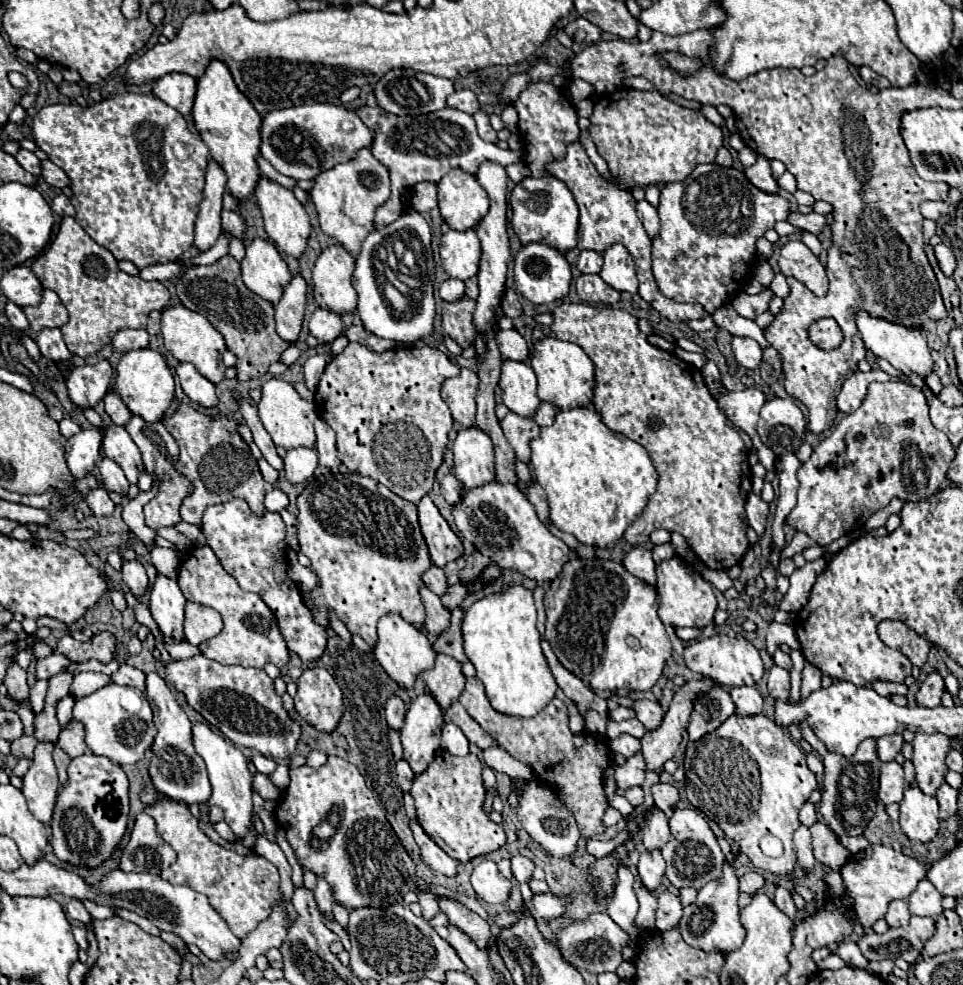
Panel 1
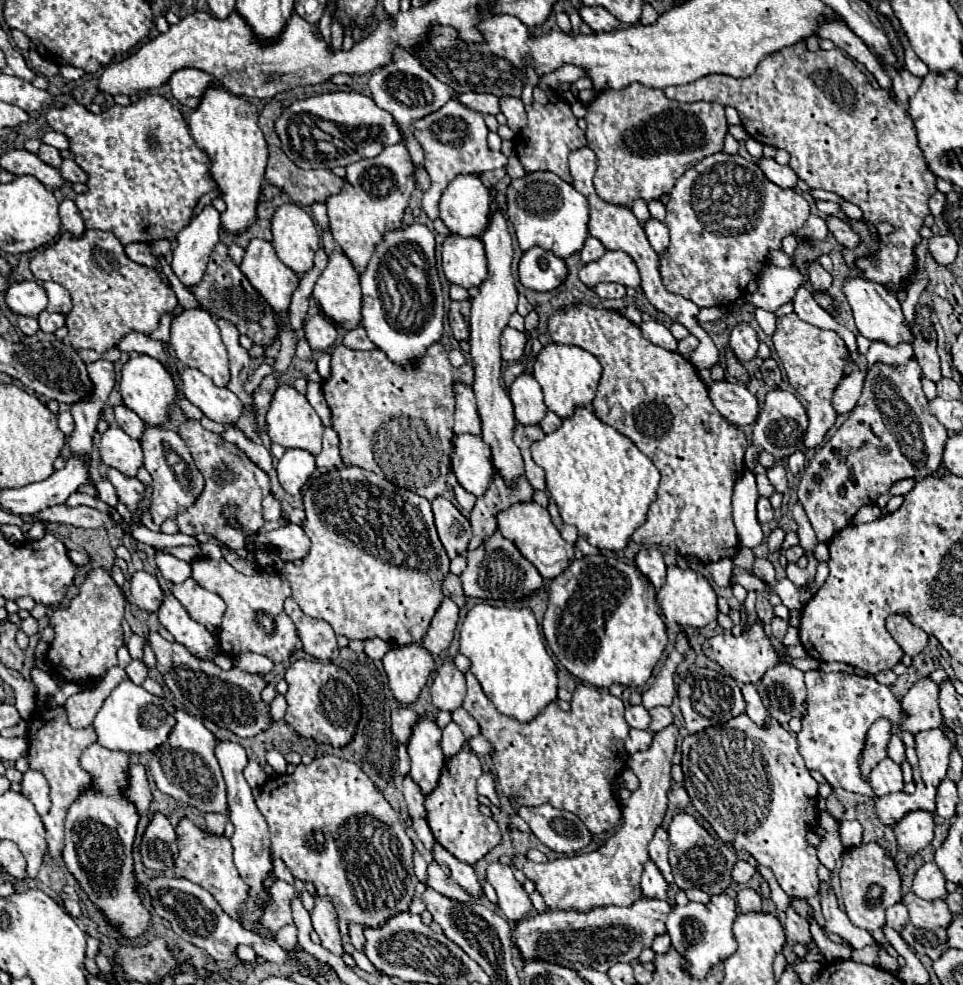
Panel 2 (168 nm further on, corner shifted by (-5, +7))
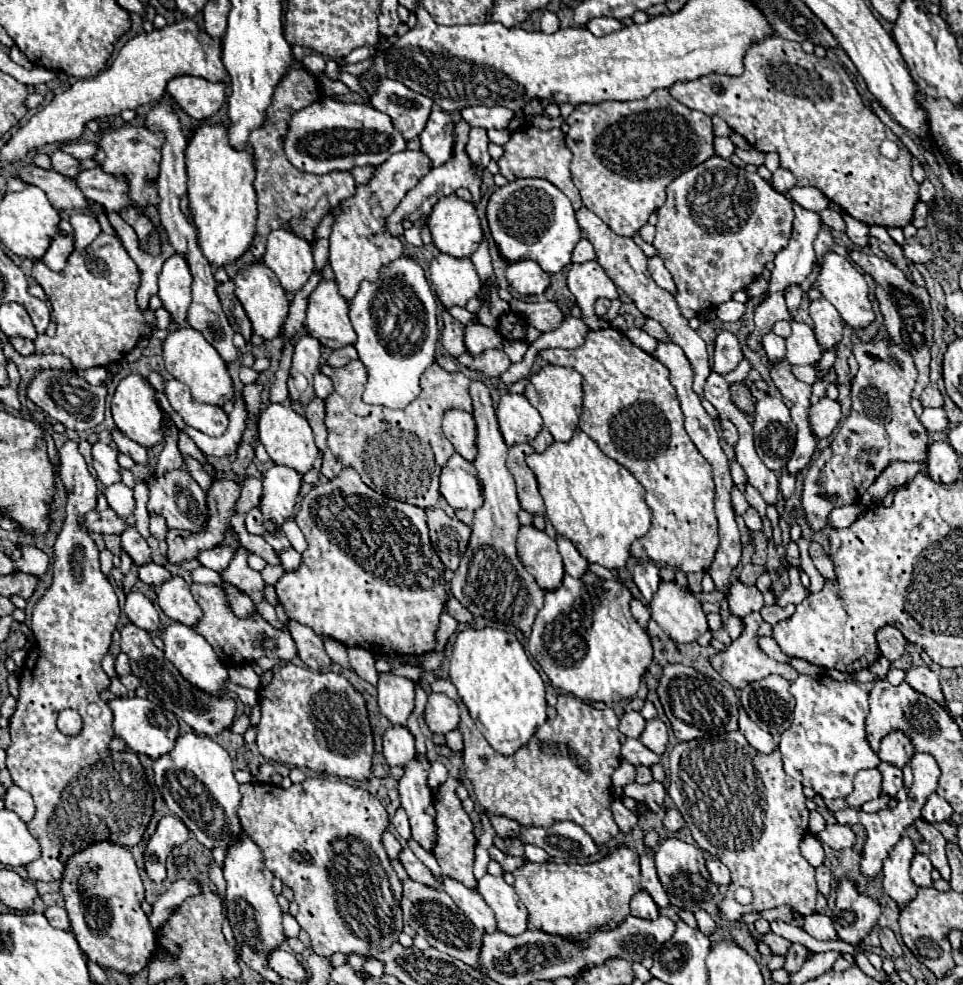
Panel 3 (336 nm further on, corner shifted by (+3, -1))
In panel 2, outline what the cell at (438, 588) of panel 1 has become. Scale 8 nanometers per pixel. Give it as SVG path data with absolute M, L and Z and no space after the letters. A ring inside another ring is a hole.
M448 573L448 575L444 577L444 581L442 581L442 593L444 593L446 597L450 597L458 607L464 607L464 605L466 605L466 595L464 595L464 591L462 591L462 581L460 581L458 575Z

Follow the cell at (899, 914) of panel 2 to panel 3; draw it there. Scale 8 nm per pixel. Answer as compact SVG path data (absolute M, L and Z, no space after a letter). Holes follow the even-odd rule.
M878 929L880 933L880 941L882 941L882 949L886 951L888 957L902 957L902 947L896 941L892 929Z

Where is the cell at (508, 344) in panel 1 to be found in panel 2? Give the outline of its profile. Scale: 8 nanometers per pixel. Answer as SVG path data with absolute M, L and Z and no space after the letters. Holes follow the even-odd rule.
M506 327L502 331L502 359L508 361L508 363L514 363L518 361L522 355L524 355L524 349L526 349L526 333L518 331L518 329L512 329L512 327Z

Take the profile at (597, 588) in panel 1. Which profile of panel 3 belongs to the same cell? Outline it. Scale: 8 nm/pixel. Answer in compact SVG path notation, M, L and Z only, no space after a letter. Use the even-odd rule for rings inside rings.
M588 571L580 579L566 575L556 591L546 591L544 607L538 611L532 625L528 651L554 687L564 689L582 701L614 703L622 699L632 699L636 695L642 675L652 663L652 643L648 633L630 615L630 607L626 611L620 609L618 595L622 589L624 587L620 583L600 579Z

